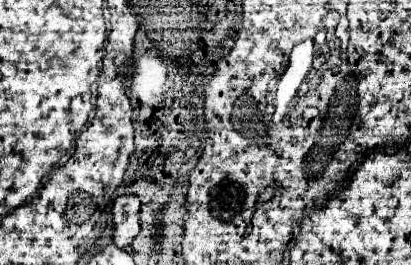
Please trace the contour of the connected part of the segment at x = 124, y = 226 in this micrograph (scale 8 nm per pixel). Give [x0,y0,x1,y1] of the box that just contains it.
[112,195,140,247]

